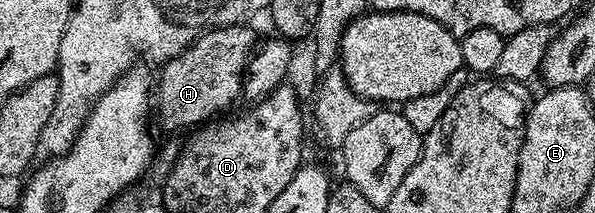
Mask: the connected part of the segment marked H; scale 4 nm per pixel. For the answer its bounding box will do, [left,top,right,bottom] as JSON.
[156,24,256,129]

